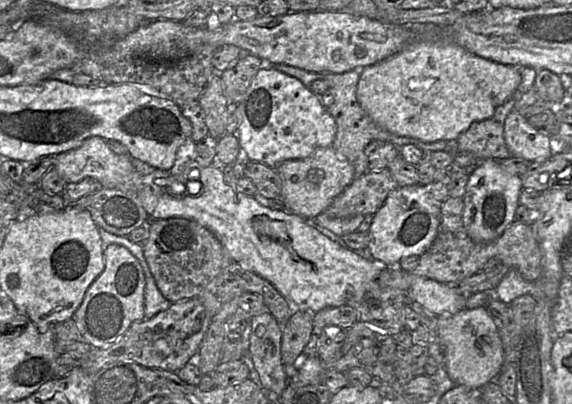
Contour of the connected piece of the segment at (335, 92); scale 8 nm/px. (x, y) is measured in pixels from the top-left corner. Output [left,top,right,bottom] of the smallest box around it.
[317,69,448,177]

